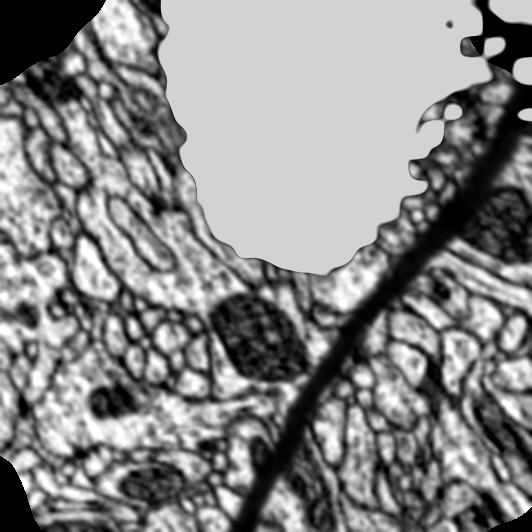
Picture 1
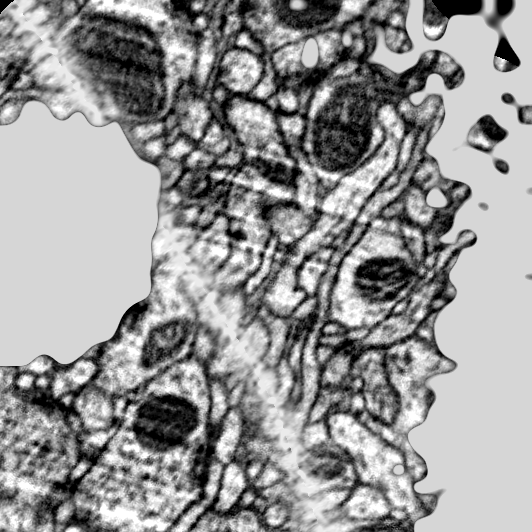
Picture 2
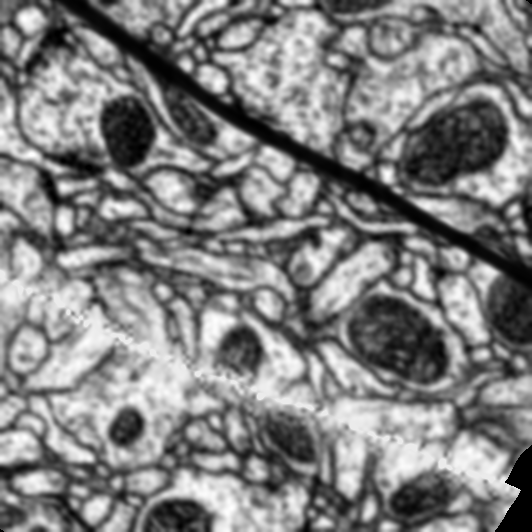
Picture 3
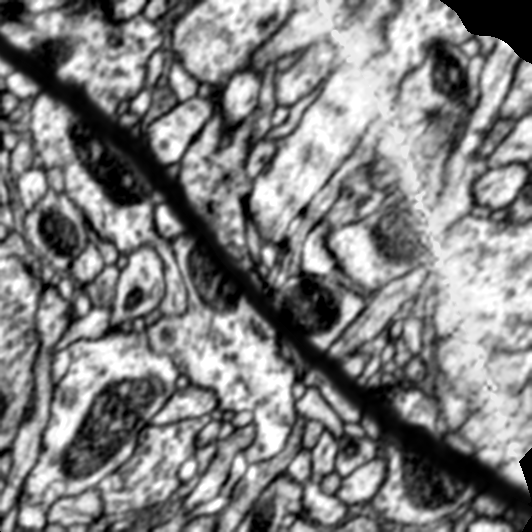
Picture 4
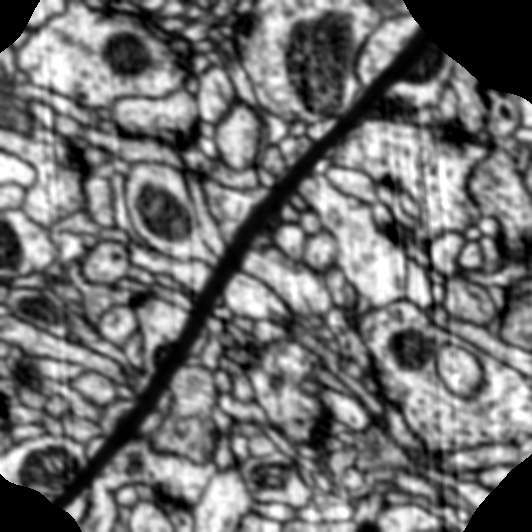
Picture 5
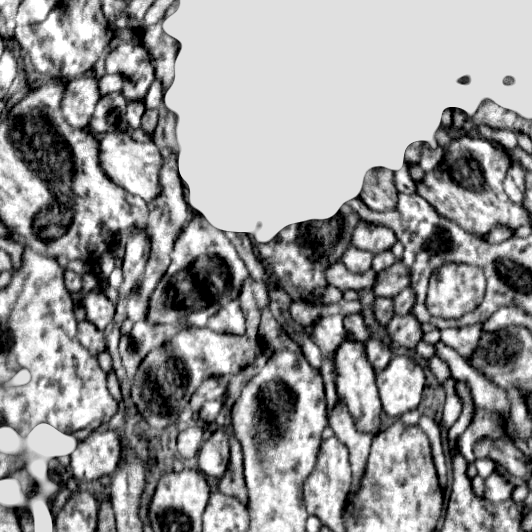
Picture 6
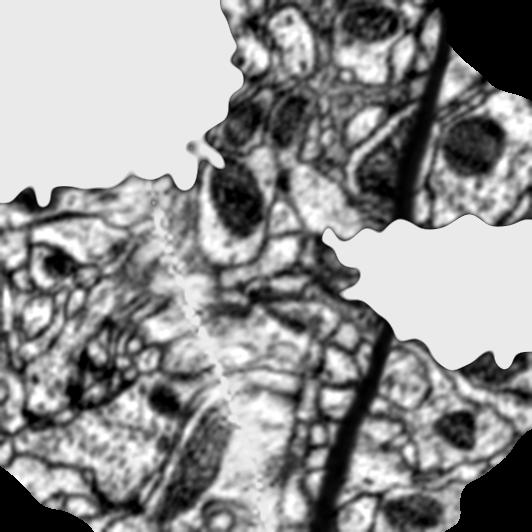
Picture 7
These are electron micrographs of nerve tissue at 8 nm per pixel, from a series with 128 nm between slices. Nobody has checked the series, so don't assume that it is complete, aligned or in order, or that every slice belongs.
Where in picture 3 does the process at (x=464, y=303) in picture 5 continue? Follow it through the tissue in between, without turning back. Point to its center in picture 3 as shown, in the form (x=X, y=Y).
(x=108, y=50)

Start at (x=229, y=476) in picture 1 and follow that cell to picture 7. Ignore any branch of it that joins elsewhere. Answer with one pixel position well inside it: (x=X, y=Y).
(x=341, y=404)

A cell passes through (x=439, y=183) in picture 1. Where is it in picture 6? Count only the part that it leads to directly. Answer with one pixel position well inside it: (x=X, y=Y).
(x=74, y=282)

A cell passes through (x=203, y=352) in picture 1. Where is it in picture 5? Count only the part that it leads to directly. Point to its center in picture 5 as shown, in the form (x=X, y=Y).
(x=288, y=237)

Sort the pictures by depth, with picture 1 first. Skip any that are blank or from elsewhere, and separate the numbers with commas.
1, 4, 6, 7, 3, 2, 5

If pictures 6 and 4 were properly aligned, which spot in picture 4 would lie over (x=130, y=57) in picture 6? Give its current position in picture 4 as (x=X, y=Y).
(x=311, y=502)

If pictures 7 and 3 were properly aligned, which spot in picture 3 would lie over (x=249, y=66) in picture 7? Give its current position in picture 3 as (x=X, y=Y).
(x=296, y=481)

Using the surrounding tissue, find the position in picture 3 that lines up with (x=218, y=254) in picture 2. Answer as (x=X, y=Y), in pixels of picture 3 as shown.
(x=273, y=204)

